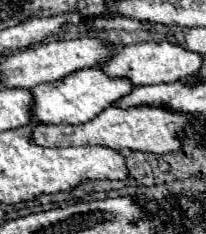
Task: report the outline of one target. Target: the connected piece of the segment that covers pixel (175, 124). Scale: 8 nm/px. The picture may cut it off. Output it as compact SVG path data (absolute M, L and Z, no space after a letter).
M109 106L101 114L97 114L93 120L79 124L79 126L65 126L65 124L37 124L31 132L31 142L37 146L107 146L111 150L141 150L141 152L153 152L153 154L167 154L177 150L177 138L183 132L183 126L189 122L183 114L173 114L167 108L129 108L121 110L115 106Z

